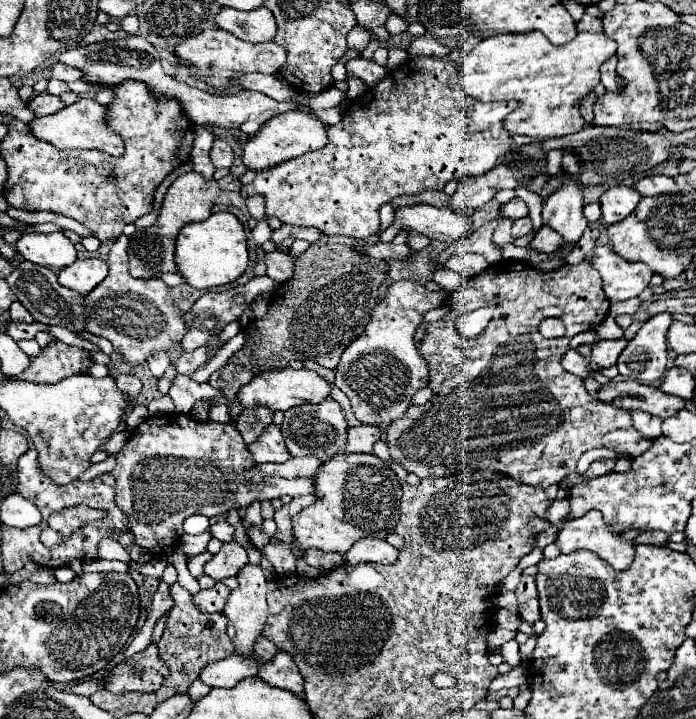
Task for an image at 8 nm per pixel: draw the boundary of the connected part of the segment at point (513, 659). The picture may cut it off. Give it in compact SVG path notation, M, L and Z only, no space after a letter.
M509 641L501 647L501 653L505 657L505 661L511 665L511 667L521 667L521 659L519 659L519 645L515 641Z

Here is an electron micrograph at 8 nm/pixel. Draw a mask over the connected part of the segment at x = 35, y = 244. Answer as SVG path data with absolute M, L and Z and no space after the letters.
M29 233L23 235L15 251L23 259L43 267L69 267L77 259L75 245L65 233Z

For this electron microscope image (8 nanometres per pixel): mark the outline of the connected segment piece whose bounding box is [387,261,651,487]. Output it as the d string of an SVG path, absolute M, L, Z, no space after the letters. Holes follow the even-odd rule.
M501 261L467 279L461 289L451 293L447 305L451 311L443 319L423 323L415 331L415 347L423 353L423 359L429 365L429 389L433 391L433 397L425 405L409 407L407 413L387 429L389 453L405 467L407 473L415 473L423 479L495 469L521 483L549 487L559 483L569 471L575 471L579 457L589 449L611 447L637 457L651 447L651 439L645 439L633 427L629 411L619 411L617 407L593 399L583 387L583 379L561 367L569 339L577 333L595 329L609 313L609 299L603 295L599 273L591 263L565 265L557 271L545 273L527 263ZM477 307L489 307L495 315L481 335L465 339L457 331L457 319ZM545 317L559 317L567 327L567 337L545 339L539 333L539 323Z

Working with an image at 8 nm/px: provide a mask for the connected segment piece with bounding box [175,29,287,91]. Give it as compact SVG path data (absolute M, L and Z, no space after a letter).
M211 29L211 31L203 31L199 35L189 37L183 43L179 43L175 47L175 57L177 57L177 65L187 65L187 67L195 69L195 71L191 71L191 75L195 79L201 79L215 91L225 91L227 87L231 87L231 79L235 79L237 75L243 75L243 73L273 75L273 73L277 73L279 67L283 67L287 53L283 47L279 47L273 41L253 45L253 43L237 39L235 35L231 35L227 31Z

